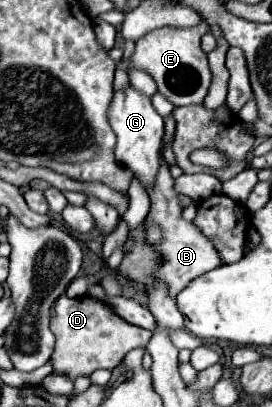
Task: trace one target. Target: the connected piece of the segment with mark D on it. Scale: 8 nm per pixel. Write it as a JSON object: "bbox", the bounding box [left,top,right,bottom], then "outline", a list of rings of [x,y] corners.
{"bbox":[49,296,151,380],"outline":[[[59,296],[49,326],[57,338],[49,362],[53,364],[55,374],[63,374],[69,380],[77,380],[79,376],[89,376],[97,368],[113,370],[115,366],[121,364],[121,360],[129,350],[145,346],[151,338],[149,330],[125,322],[105,302],[95,300],[91,296],[79,296],[79,298]]]}

